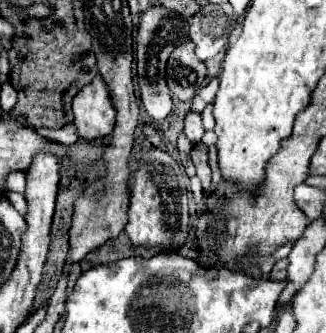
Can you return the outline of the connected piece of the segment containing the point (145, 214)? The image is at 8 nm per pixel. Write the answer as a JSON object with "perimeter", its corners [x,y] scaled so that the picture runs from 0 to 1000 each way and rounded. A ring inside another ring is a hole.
{"perimeter":[[[497,450],[454,456],[411,523],[387,703],[411,739],[497,745],[497,763],[546,763],[534,739],[571,733],[580,697],[577,529],[552,492]],[[528,733],[528,739],[509,739]]]}

